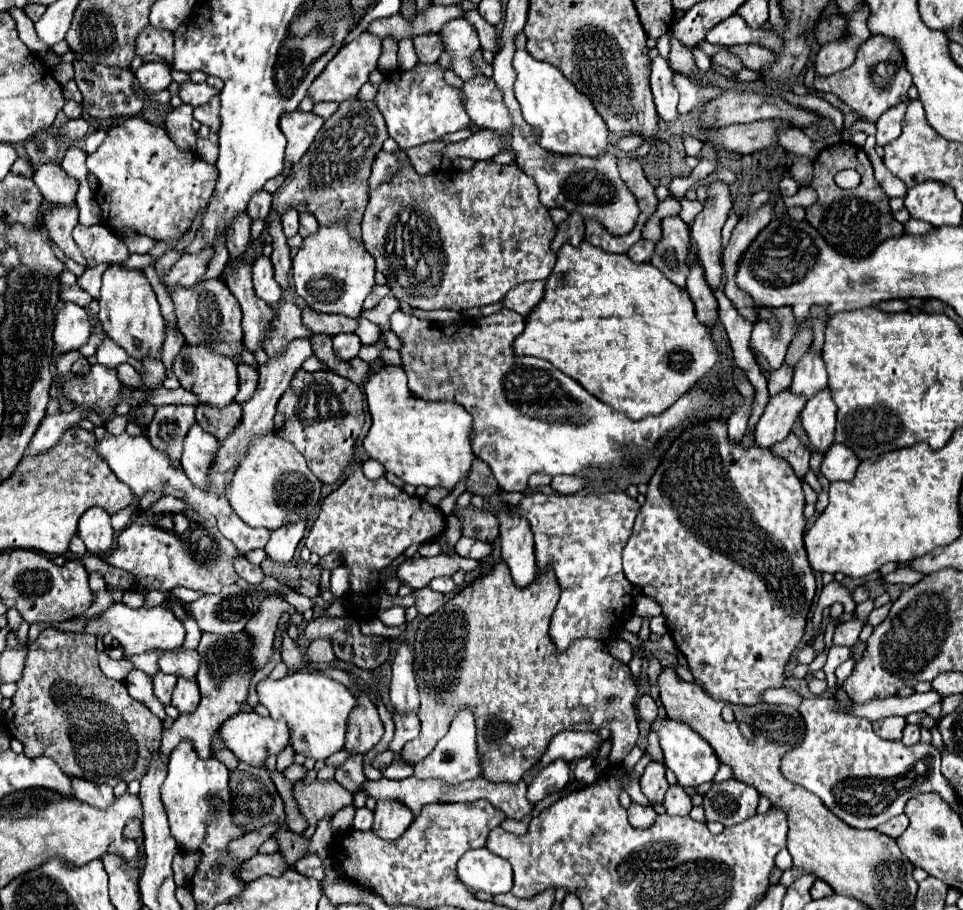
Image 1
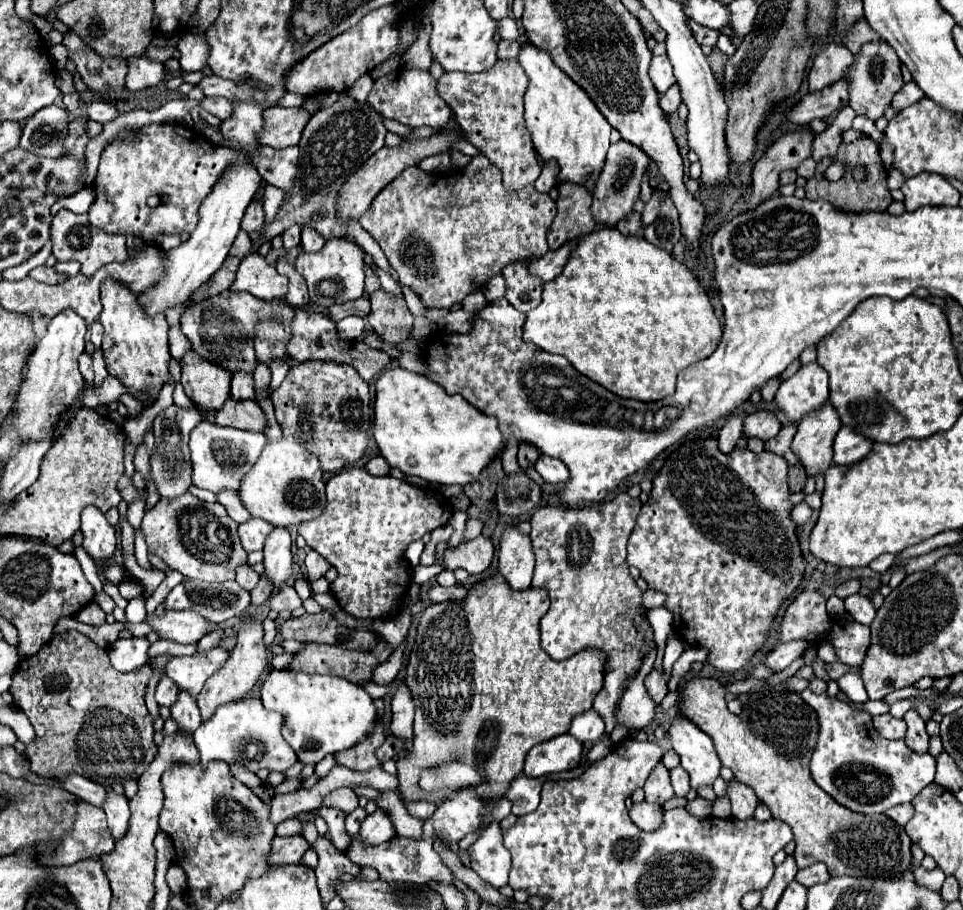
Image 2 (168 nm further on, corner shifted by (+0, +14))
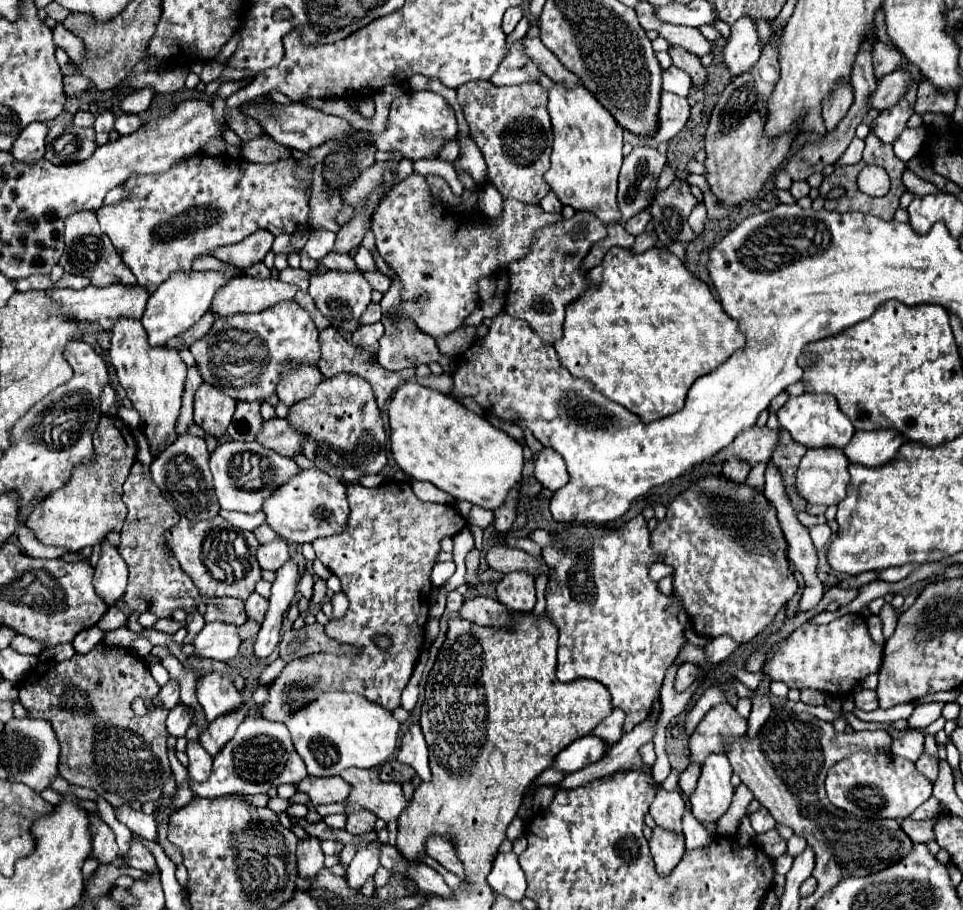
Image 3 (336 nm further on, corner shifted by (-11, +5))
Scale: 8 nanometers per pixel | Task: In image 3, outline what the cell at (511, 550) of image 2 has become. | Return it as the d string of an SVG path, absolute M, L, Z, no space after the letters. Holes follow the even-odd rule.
M516 571L504 575L496 585L496 595L502 605L506 605L512 613L530 613L536 603L534 577L524 571Z

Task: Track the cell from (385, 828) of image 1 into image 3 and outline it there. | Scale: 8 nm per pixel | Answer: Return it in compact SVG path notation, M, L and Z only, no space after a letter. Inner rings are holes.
M372 841L368 847L364 849L358 849L356 857L350 861L348 865L348 871L346 871L346 883L350 889L354 891L360 891L362 885L374 877L380 861L380 841Z

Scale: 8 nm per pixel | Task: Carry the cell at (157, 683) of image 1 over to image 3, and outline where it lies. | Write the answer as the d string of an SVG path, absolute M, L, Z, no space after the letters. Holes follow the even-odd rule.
M176 707L174 711L168 713L168 733L172 737L184 737L188 727L190 727L190 711L186 711L186 707Z

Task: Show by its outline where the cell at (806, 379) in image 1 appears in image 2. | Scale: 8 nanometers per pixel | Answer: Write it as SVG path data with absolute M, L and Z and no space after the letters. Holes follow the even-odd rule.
M817 362L803 364L795 376L785 380L777 394L775 402L777 406L791 418L799 420L811 410L817 410L827 402L829 398L829 388L827 388L827 370L821 368Z

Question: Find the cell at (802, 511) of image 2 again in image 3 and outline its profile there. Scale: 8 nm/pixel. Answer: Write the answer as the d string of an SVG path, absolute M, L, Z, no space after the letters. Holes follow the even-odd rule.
M824 523L824 525L814 525L814 527L810 527L810 537L812 537L812 541L814 541L816 551L820 551L820 549L828 543L830 535L832 535L832 531L830 531L830 527L828 527L826 523Z

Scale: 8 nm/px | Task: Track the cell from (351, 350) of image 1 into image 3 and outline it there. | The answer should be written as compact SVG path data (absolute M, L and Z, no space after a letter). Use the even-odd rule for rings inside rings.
M374 323L374 325L360 325L354 333L352 333L352 343L356 347L374 347L380 337L384 335L384 327L382 323Z

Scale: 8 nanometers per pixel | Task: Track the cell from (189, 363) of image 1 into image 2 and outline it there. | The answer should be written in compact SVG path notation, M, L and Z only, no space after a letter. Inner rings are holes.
M189 350L181 360L181 384L185 394L199 408L217 410L229 396L231 388L231 372L205 360L195 350Z

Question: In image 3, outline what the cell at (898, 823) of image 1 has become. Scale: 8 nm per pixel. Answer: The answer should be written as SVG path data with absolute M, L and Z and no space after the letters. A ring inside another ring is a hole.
M904 819L900 823L900 827L912 839L912 843L928 843L928 841L934 841L934 825L936 823L938 823L938 819L926 819L926 821Z

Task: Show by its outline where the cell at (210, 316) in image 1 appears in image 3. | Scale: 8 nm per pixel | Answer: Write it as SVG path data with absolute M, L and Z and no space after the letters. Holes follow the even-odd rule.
M294 301L278 303L258 315L234 315L230 319L218 319L210 327L208 335L198 339L190 351L196 359L198 371L202 379L232 397L234 401L266 401L276 393L276 385L282 377L282 369L288 363L298 363L298 365L316 365L320 359L320 345L318 345L318 329L314 321L310 319L308 311L304 311L300 305Z

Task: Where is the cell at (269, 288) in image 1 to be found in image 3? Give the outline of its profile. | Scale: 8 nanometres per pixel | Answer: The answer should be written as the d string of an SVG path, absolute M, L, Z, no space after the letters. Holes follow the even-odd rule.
M234 277L212 299L210 311L216 319L238 313L260 313L280 301L294 299L298 287L282 283L280 279L254 279Z

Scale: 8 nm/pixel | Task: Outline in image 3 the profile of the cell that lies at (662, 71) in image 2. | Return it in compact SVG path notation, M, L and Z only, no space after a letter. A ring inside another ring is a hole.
M672 65L670 69L662 73L662 91L670 91L680 97L688 97L690 89L692 89L692 81L682 69Z

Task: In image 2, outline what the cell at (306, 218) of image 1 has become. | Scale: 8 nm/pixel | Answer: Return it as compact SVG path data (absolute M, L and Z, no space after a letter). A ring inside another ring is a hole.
M303 226L303 232L301 232L301 244L303 244L303 250L307 252L315 252L315 250L321 250L325 238L311 226Z

